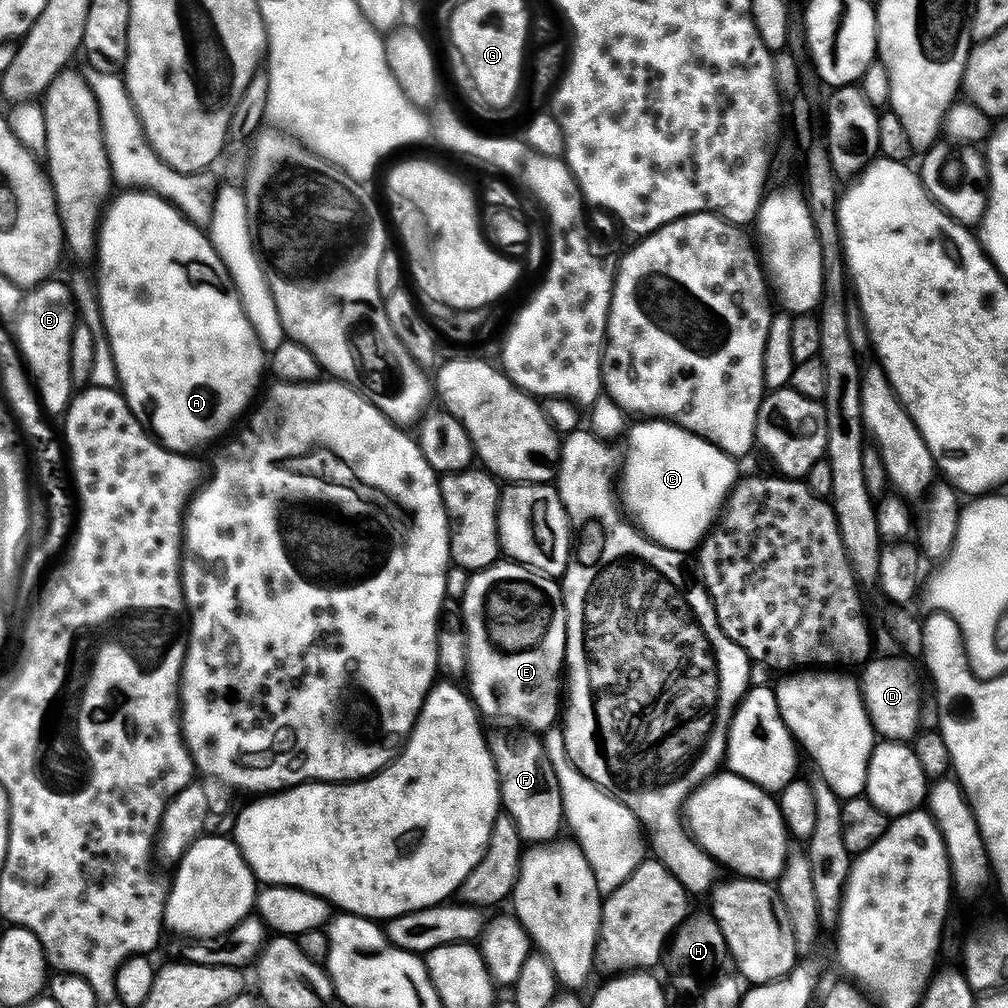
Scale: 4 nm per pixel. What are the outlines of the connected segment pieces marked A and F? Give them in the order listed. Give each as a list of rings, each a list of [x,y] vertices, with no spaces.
[[[128,190],[120,195],[124,196],[118,197],[119,195],[117,195],[107,205],[102,217],[100,235],[98,237],[98,261],[100,260],[98,295],[100,310],[109,345],[112,347],[118,384],[122,389],[124,399],[128,401],[132,413],[144,423],[145,429],[155,439],[159,440],[168,451],[181,454],[196,454],[199,448],[204,448],[207,444],[214,443],[219,436],[225,435],[224,437],[227,437],[229,435],[227,432],[232,427],[234,427],[233,429],[237,427],[236,419],[240,415],[243,417],[253,407],[254,401],[261,391],[260,383],[264,380],[264,368],[266,372],[266,353],[260,344],[260,339],[250,322],[250,318],[246,314],[246,310],[242,306],[240,295],[236,293],[232,276],[228,273],[228,268],[222,262],[220,255],[216,253],[216,247],[212,245],[205,229],[191,224],[173,204],[169,204],[168,201],[151,192]]]
[[[496,732],[489,733],[488,741],[500,782],[503,809],[515,822],[521,841],[538,846],[553,841],[558,830],[563,829],[564,803],[561,784],[550,765],[543,741],[536,736],[529,737],[519,748],[510,748],[509,740]]]

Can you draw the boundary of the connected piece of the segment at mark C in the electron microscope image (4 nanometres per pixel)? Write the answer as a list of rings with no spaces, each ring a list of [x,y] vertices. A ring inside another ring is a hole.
[[[666,420],[633,424],[628,432],[628,457],[622,460],[623,507],[648,539],[675,552],[691,553],[712,531],[737,486],[737,461],[718,446]]]

